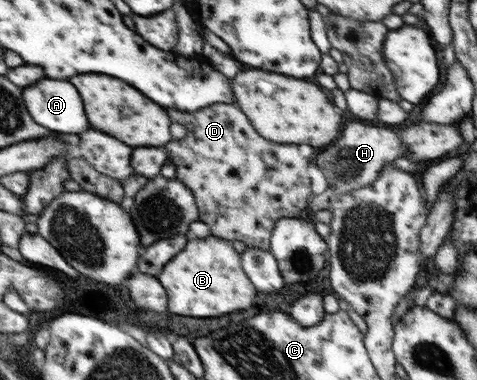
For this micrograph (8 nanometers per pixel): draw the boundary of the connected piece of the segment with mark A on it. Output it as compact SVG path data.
M40 80L37 84L24 89L25 104L29 104L28 112L32 118L41 124L41 127L49 128L53 132L67 134L81 134L89 128L89 120L85 114L83 98L79 90L65 80Z

